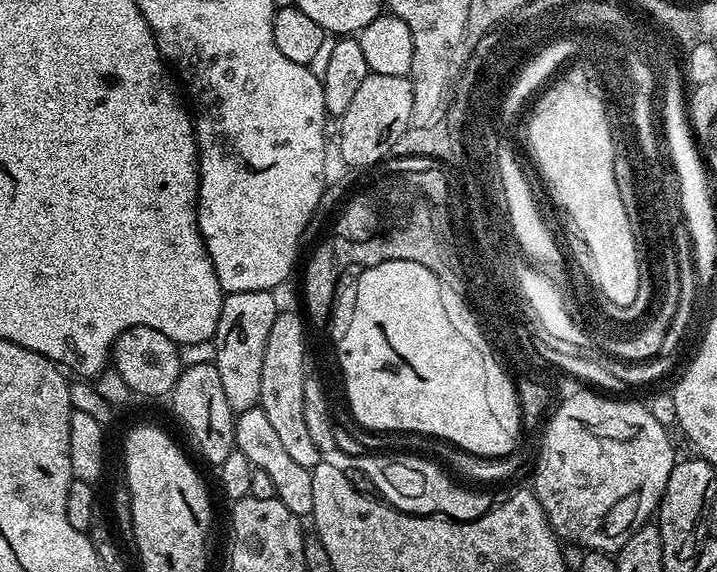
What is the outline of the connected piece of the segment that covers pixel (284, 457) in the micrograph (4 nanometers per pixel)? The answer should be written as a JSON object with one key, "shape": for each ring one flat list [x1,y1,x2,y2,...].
{"shape":[[260,407,251,408,236,416,236,429,234,430,236,439,235,451,246,454,246,458,251,462,253,469,264,470,274,484,276,491,275,499,280,500,294,515,301,518,311,517,314,506,314,482,312,481,312,469,301,466,290,458,290,453,282,446,282,441,278,438,270,418]]}

